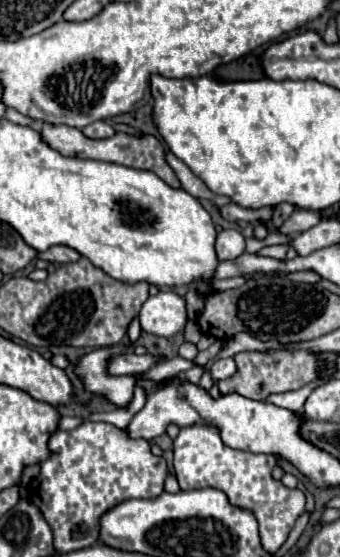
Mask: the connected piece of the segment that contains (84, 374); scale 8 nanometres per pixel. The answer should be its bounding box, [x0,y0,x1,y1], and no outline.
[74,345,136,407]

